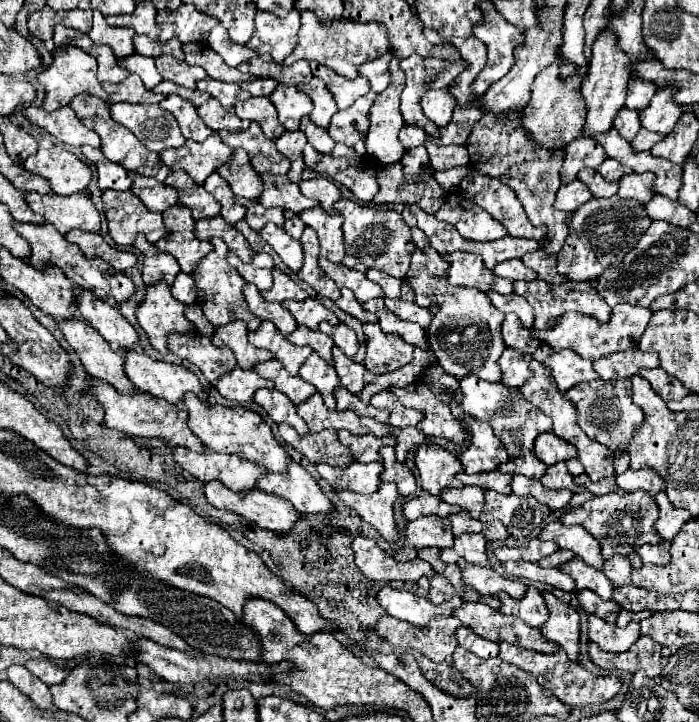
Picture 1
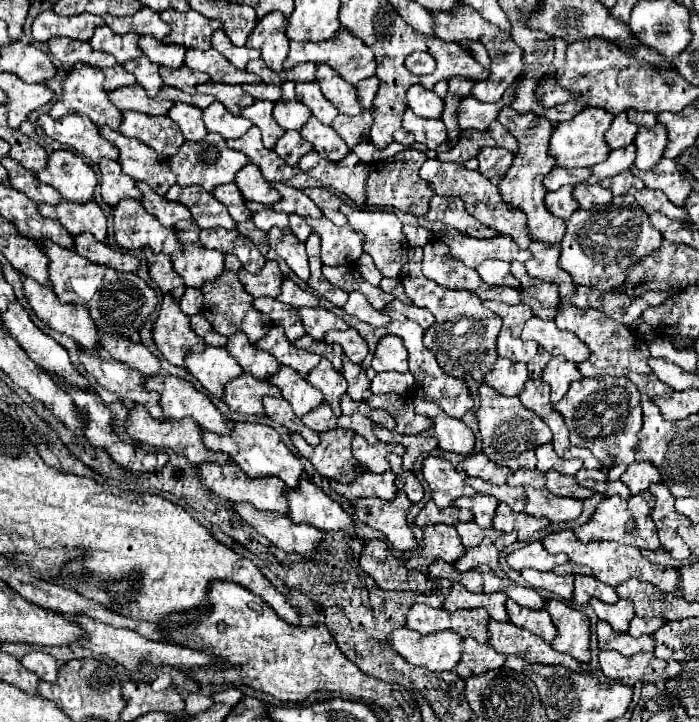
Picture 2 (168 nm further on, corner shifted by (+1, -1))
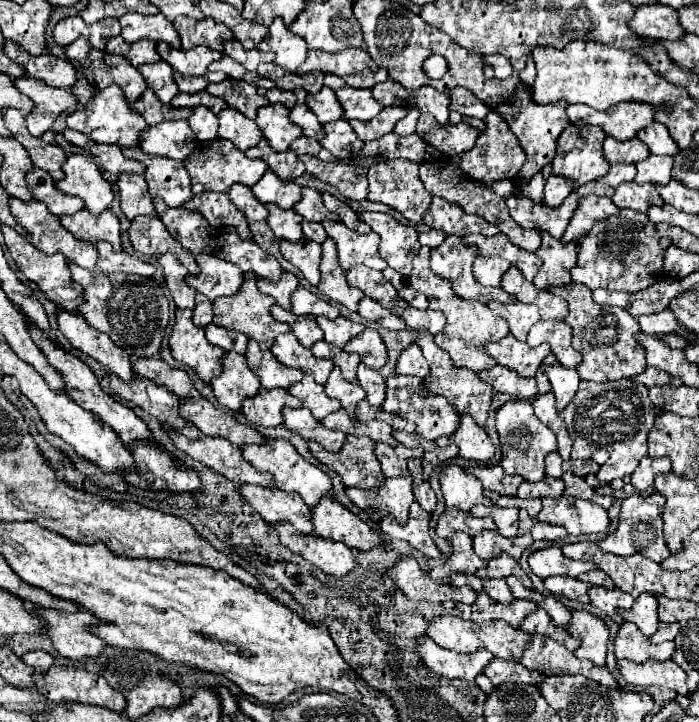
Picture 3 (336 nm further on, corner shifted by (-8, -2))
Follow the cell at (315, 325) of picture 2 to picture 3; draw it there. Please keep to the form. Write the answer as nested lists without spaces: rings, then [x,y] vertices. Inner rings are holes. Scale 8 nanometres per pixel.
[[[317,316],[317,324],[325,334],[325,340],[337,348],[343,348],[345,342],[349,342],[353,336],[361,334],[365,330],[363,324],[353,322],[345,316],[339,316],[335,320],[327,320],[325,316]]]

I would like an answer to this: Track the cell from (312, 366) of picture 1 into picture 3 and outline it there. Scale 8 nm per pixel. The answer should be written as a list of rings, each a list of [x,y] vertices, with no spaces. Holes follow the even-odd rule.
[[[335,366],[331,376],[325,382],[325,392],[327,396],[335,398],[341,402],[341,408],[347,410],[349,418],[355,420],[355,408],[359,404],[359,400],[365,398],[365,390],[357,384],[357,382],[349,382],[341,376],[341,370]]]

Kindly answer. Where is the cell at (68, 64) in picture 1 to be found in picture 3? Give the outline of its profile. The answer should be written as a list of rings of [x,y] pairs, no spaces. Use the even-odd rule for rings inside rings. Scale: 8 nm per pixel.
[[[117,84],[95,88],[91,100],[81,110],[75,110],[73,114],[67,116],[67,126],[83,134],[91,134],[95,142],[117,144],[117,146],[137,146],[137,134],[147,128],[145,120],[141,120],[141,116],[137,116],[137,112],[133,112],[127,106],[127,100],[121,88],[117,88]]]

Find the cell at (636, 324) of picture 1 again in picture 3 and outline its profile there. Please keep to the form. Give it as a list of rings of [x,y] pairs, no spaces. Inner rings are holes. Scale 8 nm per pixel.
[[[539,320],[527,336],[527,344],[535,346],[541,342],[547,342],[551,346],[551,352],[557,356],[557,360],[565,368],[577,368],[581,364],[581,352],[577,352],[571,346],[571,328],[569,324],[561,320]]]

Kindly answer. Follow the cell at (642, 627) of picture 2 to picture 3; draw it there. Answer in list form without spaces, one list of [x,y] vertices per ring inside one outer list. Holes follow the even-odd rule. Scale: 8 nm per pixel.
[[[673,622],[673,624],[659,624],[659,628],[657,628],[657,632],[649,638],[653,644],[659,644],[659,642],[665,642],[665,640],[673,640],[675,636],[677,636],[677,632],[679,632],[679,624],[677,622]]]

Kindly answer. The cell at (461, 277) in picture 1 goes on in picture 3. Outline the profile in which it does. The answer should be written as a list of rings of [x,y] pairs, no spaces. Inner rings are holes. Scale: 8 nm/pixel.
[[[447,236],[441,246],[431,250],[431,272],[449,280],[453,292],[465,300],[479,300],[483,304],[489,304],[491,300],[503,304],[513,302],[515,296],[509,296],[503,288],[483,286],[475,280],[473,260],[473,248],[465,246],[459,236]]]

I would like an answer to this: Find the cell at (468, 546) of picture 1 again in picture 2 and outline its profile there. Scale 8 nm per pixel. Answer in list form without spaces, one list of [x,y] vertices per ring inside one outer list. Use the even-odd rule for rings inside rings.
[[[484,539],[482,545],[478,545],[474,549],[466,549],[466,555],[462,559],[458,559],[454,567],[464,573],[464,571],[472,571],[480,565],[490,565],[498,577],[506,577],[506,573],[502,571],[502,565],[500,565],[500,553],[490,539]]]

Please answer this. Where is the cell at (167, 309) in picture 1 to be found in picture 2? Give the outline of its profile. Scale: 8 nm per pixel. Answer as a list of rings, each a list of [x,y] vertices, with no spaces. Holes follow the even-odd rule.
[[[164,295],[160,315],[152,329],[152,337],[166,361],[178,367],[184,367],[184,357],[188,349],[196,349],[196,353],[204,351],[204,345],[198,345],[202,339],[196,337],[188,319],[190,317],[180,311],[174,297]]]

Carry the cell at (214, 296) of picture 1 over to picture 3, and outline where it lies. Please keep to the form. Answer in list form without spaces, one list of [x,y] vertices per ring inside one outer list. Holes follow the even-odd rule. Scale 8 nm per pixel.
[[[245,274],[243,278],[243,284],[241,288],[237,290],[237,294],[233,296],[219,296],[217,300],[213,300],[213,322],[217,326],[223,326],[227,330],[235,330],[235,332],[241,332],[245,334],[247,338],[251,340],[257,340],[259,346],[263,350],[269,350],[273,340],[283,334],[283,332],[289,332],[289,326],[285,322],[277,322],[271,314],[269,314],[269,308],[275,304],[275,300],[271,296],[265,296],[257,290],[255,286],[255,276],[253,274]]]

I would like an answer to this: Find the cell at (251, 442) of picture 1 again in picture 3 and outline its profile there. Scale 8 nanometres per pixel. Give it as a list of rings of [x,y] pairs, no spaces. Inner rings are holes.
[[[275,438],[275,440],[267,440],[265,444],[247,444],[241,446],[243,458],[257,470],[257,472],[267,472],[273,476],[275,486],[281,490],[289,490],[289,492],[299,492],[301,498],[305,500],[305,504],[309,508],[313,508],[323,496],[331,494],[331,478],[319,468],[313,466],[311,462],[307,462],[289,440],[283,438]]]

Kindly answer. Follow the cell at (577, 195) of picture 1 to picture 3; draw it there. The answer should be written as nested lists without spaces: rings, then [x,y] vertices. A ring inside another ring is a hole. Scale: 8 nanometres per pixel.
[[[571,192],[567,200],[555,208],[549,208],[545,204],[533,204],[531,200],[525,200],[513,194],[507,198],[507,208],[511,218],[519,226],[537,228],[537,230],[541,228],[541,230],[547,230],[551,236],[561,238],[577,208],[577,202],[579,202],[577,192]]]

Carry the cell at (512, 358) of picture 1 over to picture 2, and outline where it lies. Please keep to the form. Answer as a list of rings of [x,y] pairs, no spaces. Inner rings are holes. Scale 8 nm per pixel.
[[[498,357],[492,371],[484,377],[484,383],[502,391],[504,395],[520,395],[524,391],[524,383],[528,381],[528,369],[524,363],[512,363],[508,359]]]

